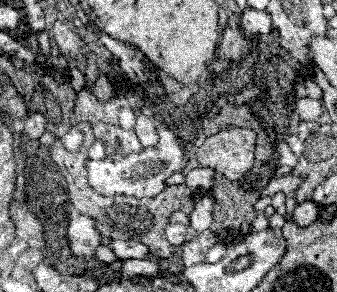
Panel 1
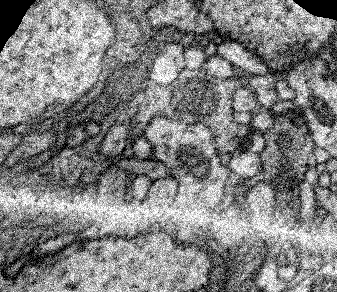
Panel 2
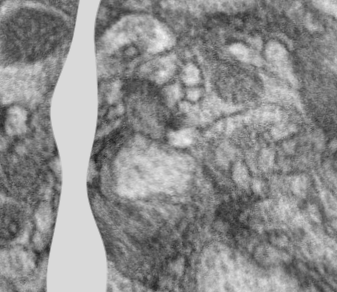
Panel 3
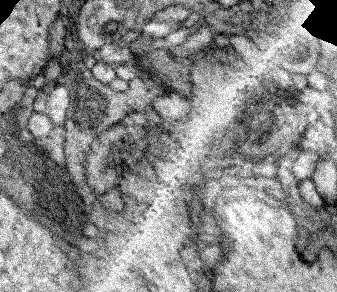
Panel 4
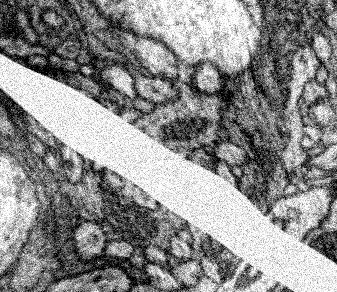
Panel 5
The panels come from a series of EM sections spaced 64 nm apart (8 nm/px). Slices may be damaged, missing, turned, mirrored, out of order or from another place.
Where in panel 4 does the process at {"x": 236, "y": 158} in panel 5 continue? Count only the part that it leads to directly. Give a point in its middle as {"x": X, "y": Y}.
{"x": 169, "y": 108}

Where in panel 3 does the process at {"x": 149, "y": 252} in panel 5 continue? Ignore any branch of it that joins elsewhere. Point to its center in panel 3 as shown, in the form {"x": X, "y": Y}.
{"x": 247, "y": 54}

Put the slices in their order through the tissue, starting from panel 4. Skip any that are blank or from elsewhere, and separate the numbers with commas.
4, 3, 1, 2, 5

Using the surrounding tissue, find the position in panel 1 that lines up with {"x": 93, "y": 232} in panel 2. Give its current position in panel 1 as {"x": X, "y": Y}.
{"x": 113, "y": 47}

